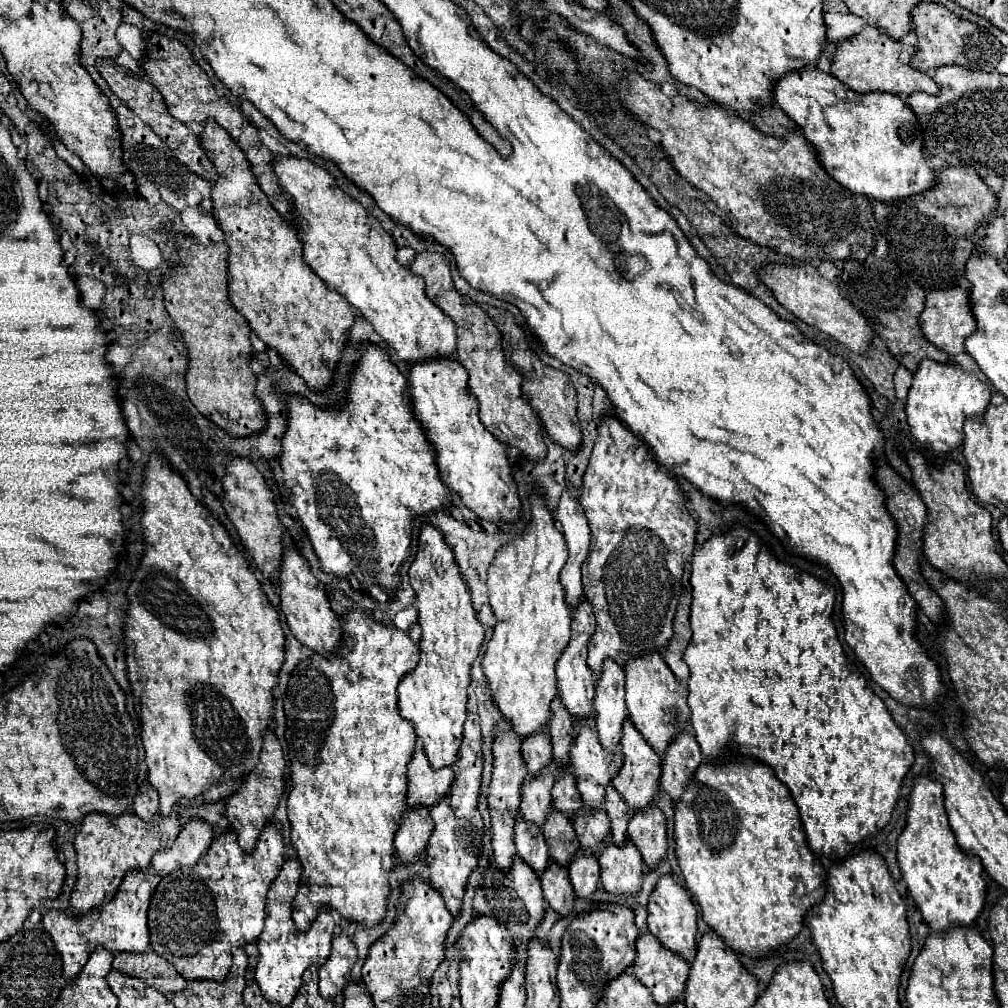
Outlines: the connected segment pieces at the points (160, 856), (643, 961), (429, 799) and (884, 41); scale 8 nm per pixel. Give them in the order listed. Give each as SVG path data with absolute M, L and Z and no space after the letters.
M191 819L175 839L169 851L161 851L153 857L151 869L155 875L165 877L177 869L193 867L209 849L213 841L211 825L205 821Z
M643 933L637 939L637 959L635 959L631 973L635 973L635 977L651 991L651 995L653 995L653 999L659 1007L669 1007L671 1003L683 999L685 983L687 983L687 977L689 977L689 963L685 963L685 959L681 959L673 951L663 949L653 939L651 933Z
M415 751L413 759L409 763L409 793L407 793L407 805L409 809L415 807L433 807L439 803L453 783L453 769L441 769L433 771L429 767L429 761L425 759L423 751Z
M865 25L863 31L837 43L835 53L831 55L831 75L857 93L885 91L885 93L893 93L901 99L905 99L913 91L937 95L937 83L933 83L931 77L909 67L909 59L913 57L913 51L917 51L917 49L911 45L903 45L897 39L885 37L885 33L877 31L877 27Z

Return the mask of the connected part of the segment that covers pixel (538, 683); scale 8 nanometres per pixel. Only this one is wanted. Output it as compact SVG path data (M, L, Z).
M541 491L531 495L533 519L509 545L501 547L489 569L489 599L497 625L483 657L483 673L499 713L521 737L543 731L551 717L551 701L559 695L555 663L571 637L571 613L561 593L559 571L565 565L565 539L545 507Z

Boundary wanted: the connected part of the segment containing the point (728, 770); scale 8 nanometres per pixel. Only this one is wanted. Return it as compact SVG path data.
M735 759L733 763L721 765L721 763L709 763L709 765L701 765L697 769L697 773L693 775L693 781L689 783L689 787L685 789L685 795L681 797L681 801L675 805L675 855L679 861L679 867L683 871L685 877L685 885L691 891L691 895L697 899L699 907L701 907L701 915L703 921L737 953L749 955L751 959L763 959L765 955L777 951L781 945L787 945L789 941L793 941L799 931L803 929L803 919L805 913L815 905L821 903L825 893L827 893L827 885L825 885L825 877L827 871L823 869L821 861L815 857L815 853L811 851L811 847L807 847L807 837L805 837L805 829L797 811L797 805L793 803L793 797L789 795L789 789L773 775L773 771L763 765L763 763L755 763L755 759Z

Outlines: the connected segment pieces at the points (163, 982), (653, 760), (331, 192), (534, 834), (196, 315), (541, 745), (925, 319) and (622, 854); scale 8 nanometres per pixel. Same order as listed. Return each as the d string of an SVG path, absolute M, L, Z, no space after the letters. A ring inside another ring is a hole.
M117 955L113 961L113 969L129 975L143 979L149 987L161 991L163 995L169 993L179 993L185 989L187 981L173 971L173 967L161 959L159 955Z
M627 719L623 725L623 739L621 739L621 747L623 747L623 767L617 773L617 779L613 779L613 787L619 793L619 797L635 811L641 811L645 807L649 807L651 803L655 803L655 797L659 793L659 779L661 779L661 759L659 755L649 747L649 743L645 743L645 739L641 737L641 733L631 725L631 721Z
M275 157L273 171L279 177L281 189L287 191L295 201L295 213L299 215L295 219L295 227L299 233L299 239L303 243L303 255L305 263L321 277L323 283L331 289L343 295L357 311L359 315L373 325L373 329L381 335L383 341L397 353L397 357L405 363L421 363L433 357L449 357L457 349L455 341L455 323L451 317L447 317L435 303L431 303L425 295L425 281L411 273L409 267L403 267L397 263L395 253L397 245L395 239L381 227L381 223L367 215L365 207L345 195L337 185L331 173L327 173L323 167L317 167L311 161L305 159L285 159Z
M517 823L515 831L517 857L525 861L537 875L541 875L549 865L549 851L539 827L529 827L529 823Z
M181 239L179 249L179 263L177 271L173 271L171 277L165 277L163 281L163 295L165 295L165 309L175 321L177 329L181 331L187 349L189 349L189 371L187 371L187 393L193 405L199 409L201 415L205 415L209 421L213 421L217 427L221 427L227 435L235 439L243 439L249 435L259 435L265 429L265 407L255 395L255 383L257 375L251 371L251 327L243 315L237 313L237 309L229 303L229 275L227 275L227 257L229 247L225 243L211 243L209 247L201 245L195 239Z
M539 733L533 739L525 739L525 743L521 743L521 755L527 765L529 777L535 777L543 767L547 767L553 761L549 735Z
M941 289L941 291L931 291L925 299L925 309L919 317L919 329L923 331L925 339L933 345L937 345L941 351L945 351L949 357L955 357L959 353L965 351L963 343L967 339L967 335L971 335L977 325L969 307L969 297L965 289Z
M627 843L625 847L609 845L599 855L601 885L611 895L637 895L643 881L643 863L637 855L637 847Z

